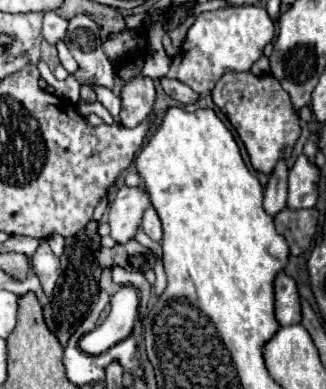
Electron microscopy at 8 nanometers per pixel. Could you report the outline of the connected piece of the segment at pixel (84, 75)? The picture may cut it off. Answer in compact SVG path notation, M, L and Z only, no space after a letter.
M74 16L68 20L68 32L66 32L66 46L72 52L74 60L80 64L80 70L74 74L82 84L102 84L106 88L114 86L114 66L110 64L108 56L102 52L100 42L100 28L98 24L88 16Z

